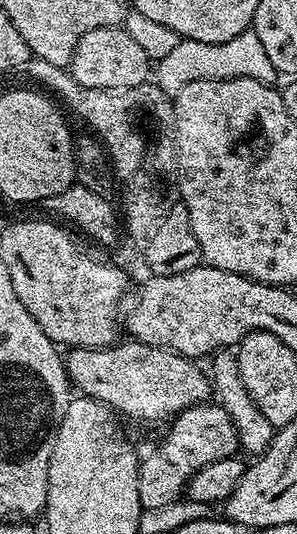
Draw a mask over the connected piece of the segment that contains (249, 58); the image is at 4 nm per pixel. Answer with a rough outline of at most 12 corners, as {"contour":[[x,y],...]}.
{"contour":[[258,33],[221,43],[181,39],[154,67],[169,97],[199,79],[272,85]]}

